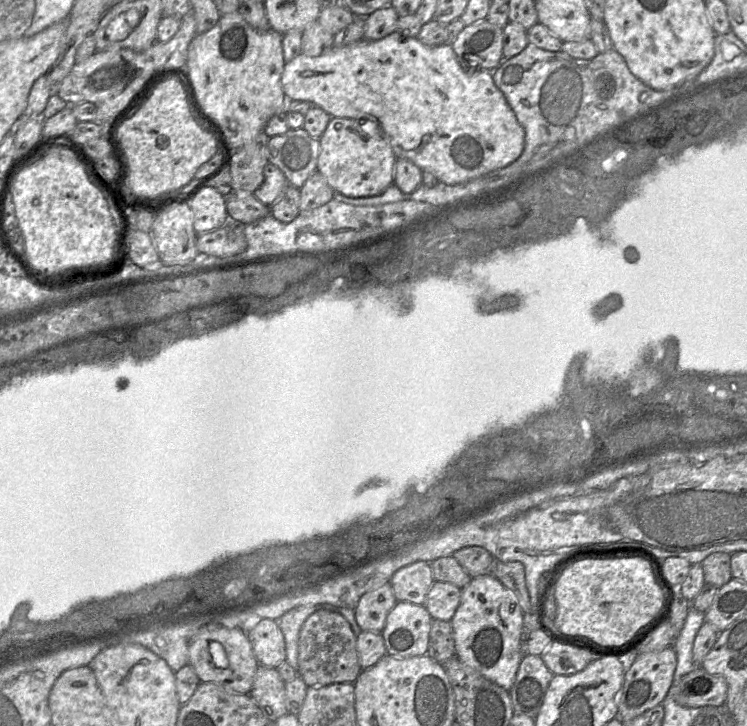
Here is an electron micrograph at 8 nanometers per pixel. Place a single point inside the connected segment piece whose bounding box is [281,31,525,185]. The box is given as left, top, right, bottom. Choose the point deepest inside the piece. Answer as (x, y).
(456, 124)

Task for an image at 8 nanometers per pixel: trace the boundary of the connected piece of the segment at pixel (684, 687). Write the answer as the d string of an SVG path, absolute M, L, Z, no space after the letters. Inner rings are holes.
M702 667L682 677L674 688L674 700L681 706L720 707L727 699L728 685L723 676L712 675Z

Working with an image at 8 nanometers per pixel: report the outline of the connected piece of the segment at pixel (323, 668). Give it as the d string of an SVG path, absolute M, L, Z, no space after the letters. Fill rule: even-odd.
M318 610L306 619L299 636L297 673L308 687L354 683L362 670L357 636L343 616L329 610Z

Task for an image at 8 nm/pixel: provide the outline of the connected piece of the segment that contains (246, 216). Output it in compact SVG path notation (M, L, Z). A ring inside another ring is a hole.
M232 192L225 198L229 220L238 224L253 223L271 213L254 194Z

